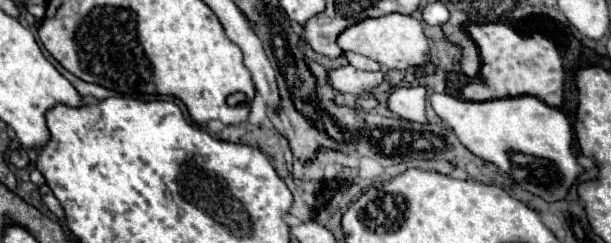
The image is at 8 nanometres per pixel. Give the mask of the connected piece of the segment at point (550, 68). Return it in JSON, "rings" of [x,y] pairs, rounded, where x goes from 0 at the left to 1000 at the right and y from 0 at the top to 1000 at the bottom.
{"rings":[[[802,91],[802,99],[769,99],[763,107],[766,148],[786,214],[786,321],[763,346],[756,395],[776,420],[795,420],[831,395],[877,395],[900,436],[920,428],[923,387],[923,280],[913,230],[910,189],[884,132],[864,148],[848,140],[831,99]]]}

